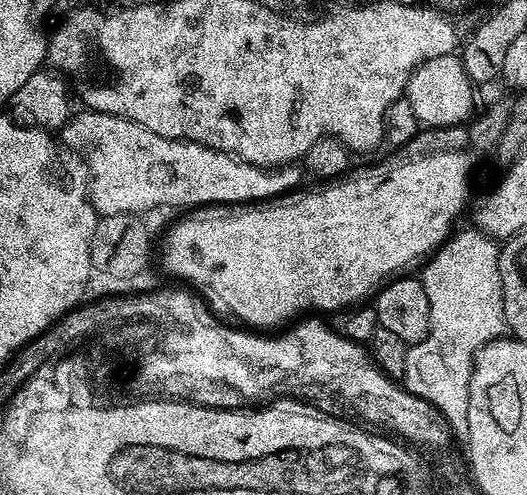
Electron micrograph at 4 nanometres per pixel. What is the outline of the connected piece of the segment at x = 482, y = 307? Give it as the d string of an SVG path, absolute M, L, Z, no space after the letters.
M476 228L459 230L424 263L426 264L425 274L420 275L420 280L425 286L427 300L431 304L431 328L423 341L409 347L403 386L405 385L404 389L415 395L418 400L430 402L442 418L447 420L450 431L454 435L465 436L469 433L467 400L473 375L473 359L488 342L502 337L507 327L503 312L501 277L499 276L498 243L488 234L483 234Z

